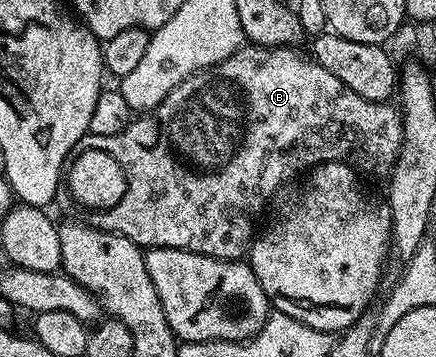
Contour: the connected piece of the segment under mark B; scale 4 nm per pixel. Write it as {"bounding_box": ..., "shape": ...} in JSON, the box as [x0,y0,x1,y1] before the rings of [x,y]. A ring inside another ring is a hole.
{"bounding_box":[88,45,402,260],"shape":[[[243,45],[239,47],[236,53],[232,53],[232,57],[220,61],[215,67],[207,67],[197,71],[195,75],[188,76],[184,81],[180,81],[180,85],[176,85],[176,89],[172,89],[172,93],[168,93],[168,97],[164,97],[164,101],[160,101],[160,105],[156,105],[151,111],[145,112],[141,117],[131,118],[130,122],[126,124],[126,128],[132,129],[136,139],[146,139],[146,155],[156,157],[156,159],[148,159],[150,169],[158,169],[156,171],[156,183],[150,183],[150,185],[134,183],[134,187],[127,187],[130,197],[121,197],[118,204],[91,214],[91,219],[88,219],[89,226],[128,237],[128,241],[132,241],[136,246],[143,249],[171,247],[181,251],[191,251],[197,255],[210,255],[213,259],[245,260],[250,244],[256,238],[254,226],[257,225],[262,210],[269,205],[270,198],[285,183],[292,182],[298,174],[301,176],[303,173],[319,167],[321,163],[337,163],[349,160],[351,158],[349,155],[358,147],[360,154],[374,155],[374,171],[376,174],[382,175],[382,177],[389,176],[390,172],[394,170],[394,162],[397,161],[402,148],[402,113],[395,104],[394,107],[392,104],[393,102],[390,101],[385,103],[368,101],[364,97],[360,97],[360,93],[352,93],[352,89],[348,89],[348,85],[344,85],[340,81],[340,77],[332,77],[332,73],[328,73],[328,69],[321,67],[312,57],[306,56],[305,59],[294,47]]]}

